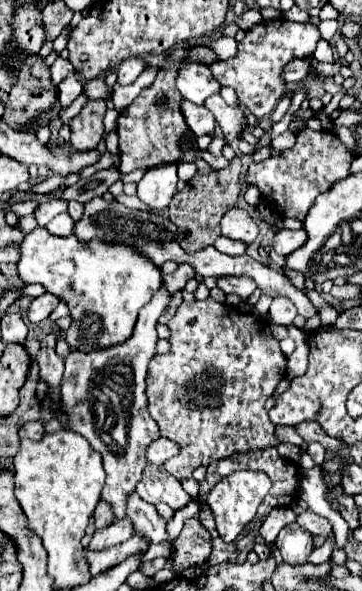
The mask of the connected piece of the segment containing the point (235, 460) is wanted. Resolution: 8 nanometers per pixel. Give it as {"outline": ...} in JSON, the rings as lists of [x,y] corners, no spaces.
{"outline":[[[277,448],[237,452],[237,454],[229,456],[227,460],[219,460],[219,462],[209,464],[209,466],[207,466],[207,476],[205,476],[205,480],[201,482],[199,498],[205,500],[205,496],[209,494],[209,490],[211,490],[221,478],[229,476],[229,474],[235,472],[235,470],[243,470],[243,468],[245,468],[245,470],[249,470],[249,468],[251,468],[251,470],[261,470],[261,472],[265,472],[265,474],[271,478],[271,482],[273,482],[273,488],[271,488],[269,496],[261,502],[261,520],[263,520],[273,508],[277,508],[277,506],[289,506],[289,504],[297,498],[297,490],[299,490],[299,468],[297,468],[295,462],[289,462],[289,460],[281,458],[281,456],[277,454]]]}

